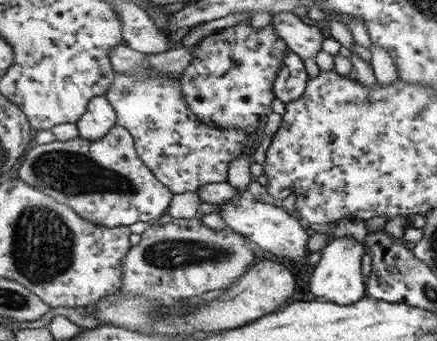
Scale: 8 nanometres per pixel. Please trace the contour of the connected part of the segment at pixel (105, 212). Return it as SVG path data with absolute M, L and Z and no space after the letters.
M116 126L102 139L94 141L77 136L66 141L54 140L49 144L36 145L27 152L18 171L21 180L54 197L59 203L71 205L83 220L103 228L129 227L135 222L158 221L163 212L170 208L169 202L172 202L173 194L170 189L143 164L142 158L138 156L133 134L121 126Z

